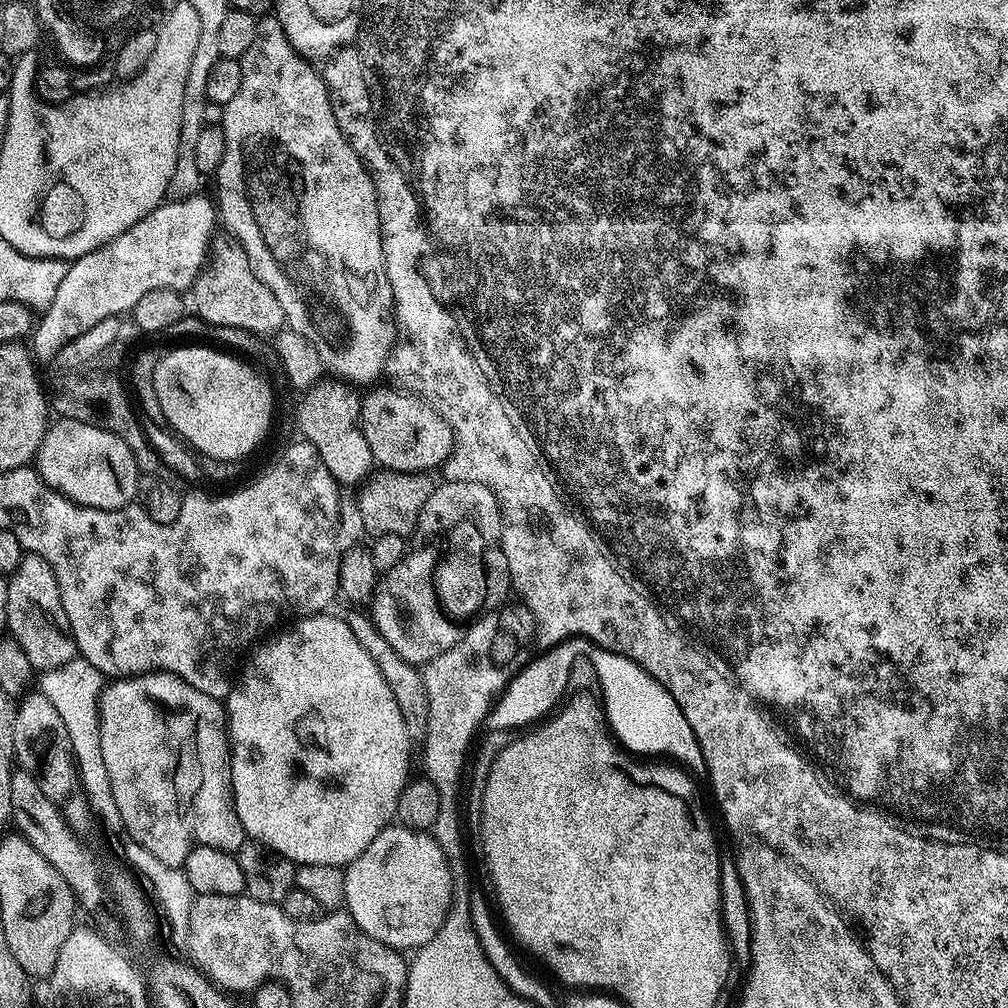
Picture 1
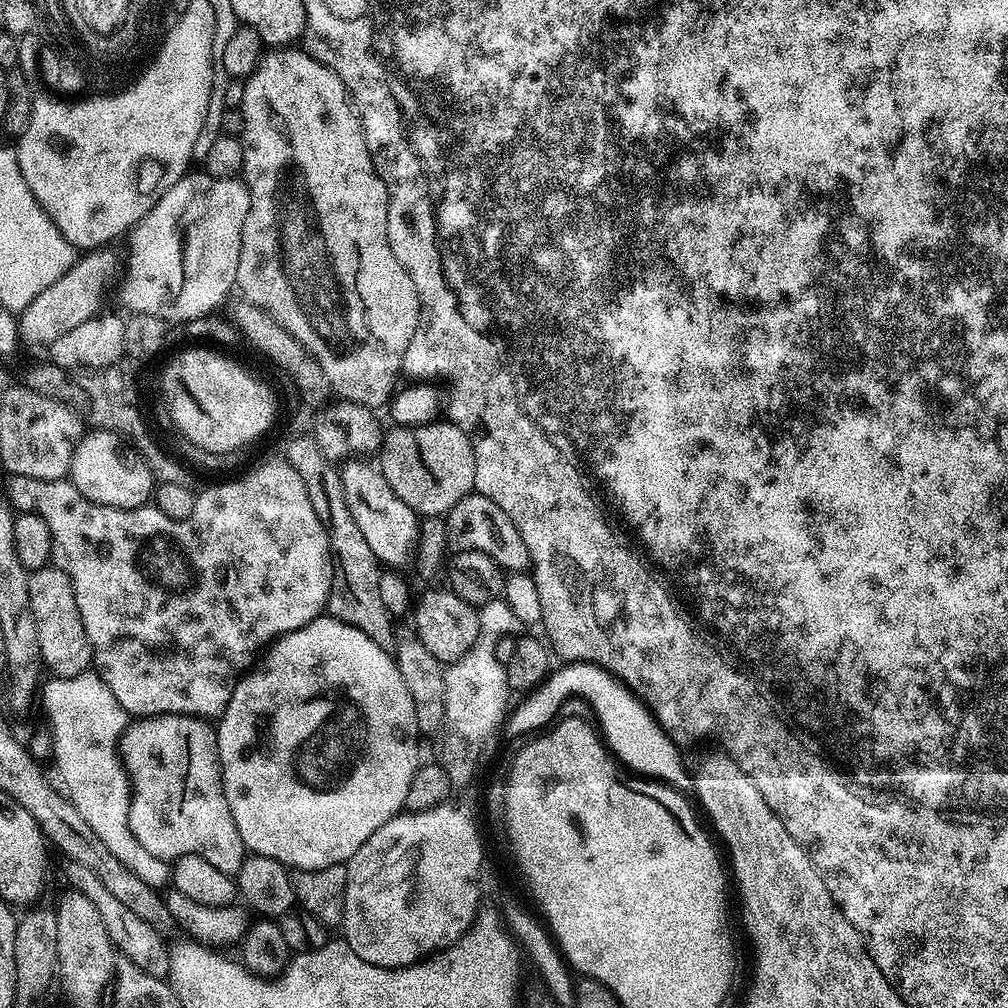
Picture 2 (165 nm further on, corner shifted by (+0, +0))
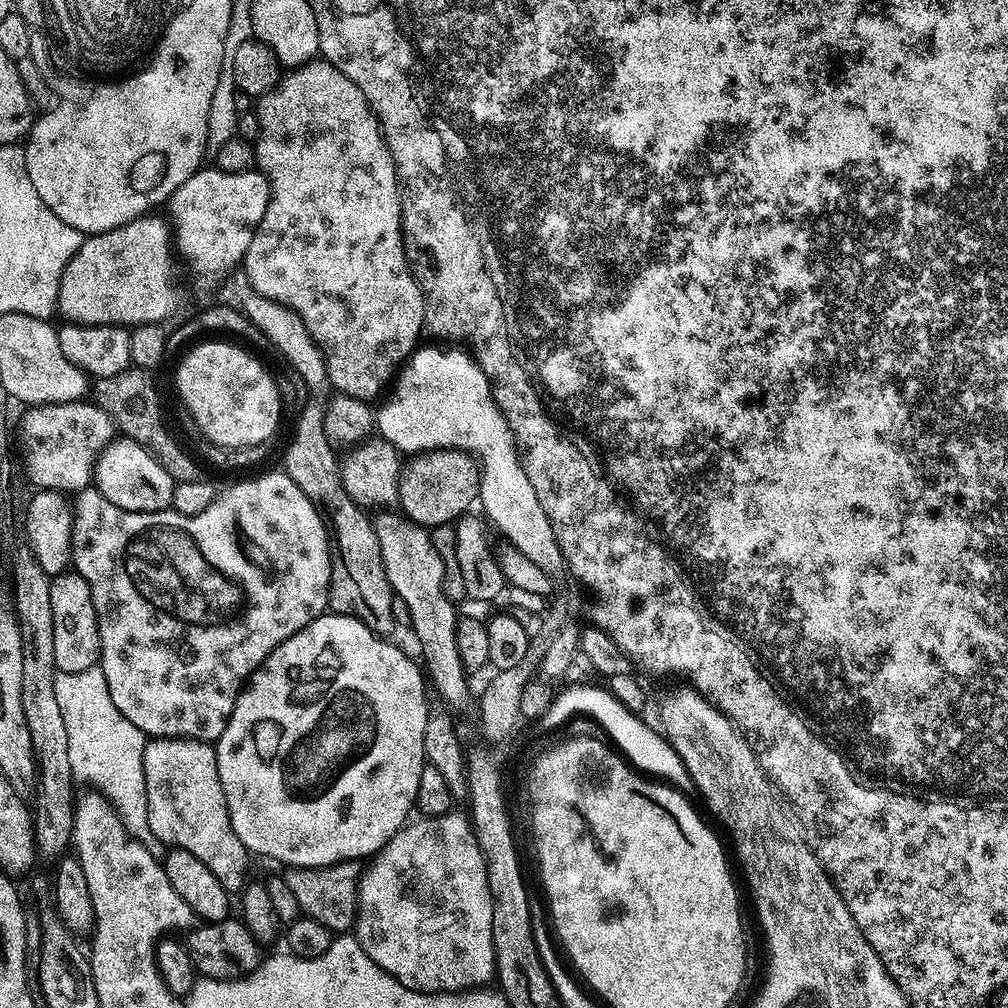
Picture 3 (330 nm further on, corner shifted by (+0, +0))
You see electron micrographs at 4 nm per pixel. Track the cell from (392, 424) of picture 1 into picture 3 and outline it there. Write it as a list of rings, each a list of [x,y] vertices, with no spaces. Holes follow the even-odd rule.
[[[445,450],[443,452],[427,452],[416,454],[412,460],[403,465],[400,474],[400,502],[399,511],[413,524],[429,530],[439,524],[452,524],[469,511],[471,504],[477,503],[480,494],[480,471],[476,462],[465,452]]]

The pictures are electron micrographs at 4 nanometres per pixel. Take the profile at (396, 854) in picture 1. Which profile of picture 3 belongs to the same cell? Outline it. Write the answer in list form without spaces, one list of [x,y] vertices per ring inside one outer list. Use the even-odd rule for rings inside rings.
[[[452,812],[447,816],[434,816],[431,818],[420,818],[415,822],[409,822],[390,838],[390,842],[385,848],[380,849],[371,861],[372,866],[363,871],[360,880],[360,903],[356,914],[354,925],[354,935],[362,950],[370,954],[370,958],[386,974],[390,974],[402,986],[406,986],[415,992],[430,992],[433,994],[459,994],[469,990],[480,990],[484,984],[493,983],[496,974],[496,951],[494,950],[494,910],[492,909],[492,895],[490,886],[486,878],[486,862],[482,850],[476,841],[476,833],[472,831],[472,825],[469,819],[464,815],[458,816],[458,813]]]

